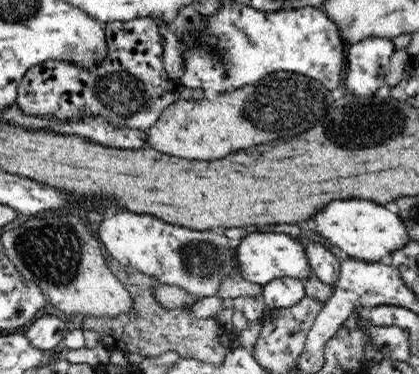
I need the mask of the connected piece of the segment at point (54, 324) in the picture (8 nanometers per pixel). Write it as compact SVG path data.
M44 314L28 325L25 335L35 348L48 352L61 347L67 324L59 317Z

